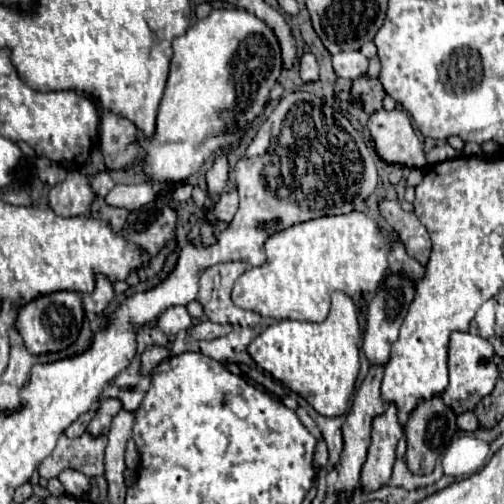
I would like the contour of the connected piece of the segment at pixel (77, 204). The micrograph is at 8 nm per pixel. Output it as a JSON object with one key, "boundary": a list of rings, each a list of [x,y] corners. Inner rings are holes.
{"boundary":[[[69,171],[67,179],[57,183],[49,191],[49,205],[61,217],[85,215],[93,201],[95,191],[91,187],[91,181],[79,171]]]}

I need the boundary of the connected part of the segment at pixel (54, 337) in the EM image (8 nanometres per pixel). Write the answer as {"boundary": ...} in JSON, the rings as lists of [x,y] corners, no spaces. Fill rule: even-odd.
{"boundary":[[[57,291],[21,307],[15,327],[21,333],[23,343],[31,355],[47,355],[71,347],[81,333],[83,319],[85,319],[85,311],[83,311],[81,297],[73,291]]]}

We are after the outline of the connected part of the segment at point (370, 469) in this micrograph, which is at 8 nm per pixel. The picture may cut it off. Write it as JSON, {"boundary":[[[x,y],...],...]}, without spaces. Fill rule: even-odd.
{"boundary":[[[389,405],[387,411],[373,421],[373,437],[369,445],[367,461],[361,469],[363,491],[377,491],[391,479],[391,469],[395,463],[395,447],[403,437],[403,427],[397,423],[397,409]]]}

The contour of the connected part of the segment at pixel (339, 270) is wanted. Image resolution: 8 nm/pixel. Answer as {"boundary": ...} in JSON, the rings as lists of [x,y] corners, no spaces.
{"boundary":[[[353,211],[349,215],[335,215],[335,217],[319,217],[307,223],[293,225],[265,243],[267,261],[261,267],[253,267],[245,271],[233,289],[233,303],[241,309],[249,309],[259,313],[265,319],[295,319],[295,321],[313,321],[321,323],[329,313],[331,295],[335,291],[343,291],[347,297],[375,293],[389,271],[387,255],[391,245],[383,235],[377,221],[365,213]]]}

